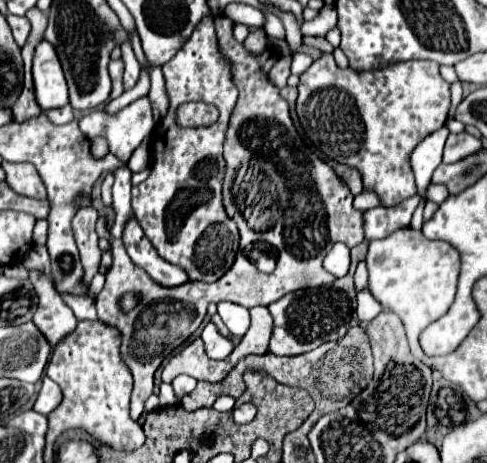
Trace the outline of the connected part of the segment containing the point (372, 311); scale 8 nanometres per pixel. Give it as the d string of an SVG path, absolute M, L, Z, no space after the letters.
M369 291L357 293L357 315L361 321L371 321L381 311L383 311L383 307L373 299L373 295Z

